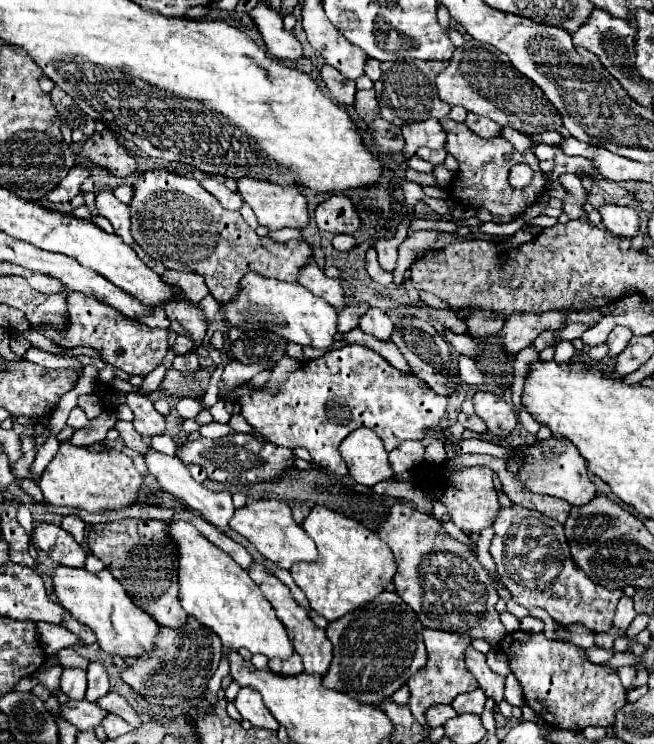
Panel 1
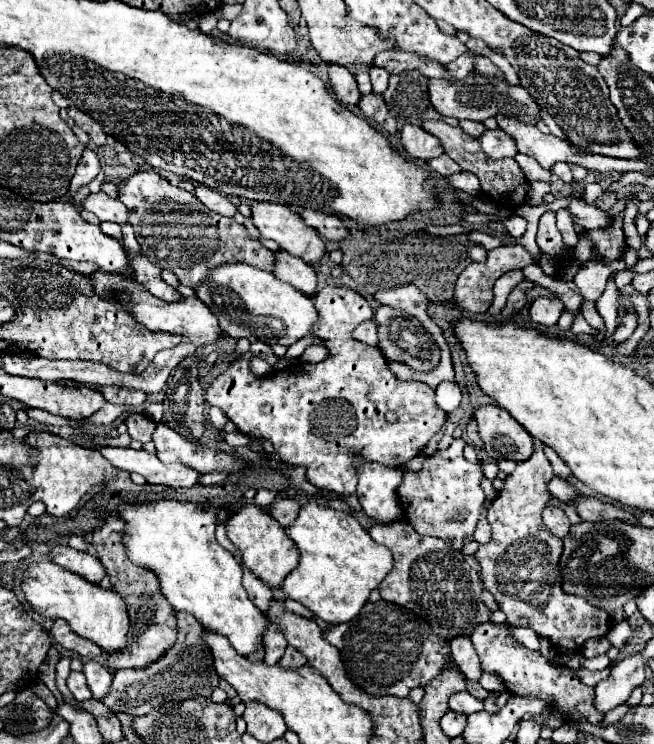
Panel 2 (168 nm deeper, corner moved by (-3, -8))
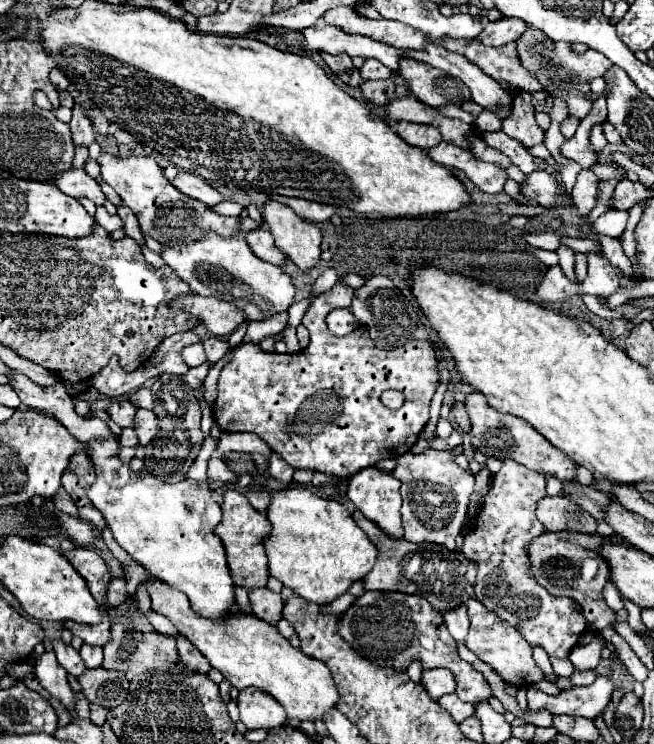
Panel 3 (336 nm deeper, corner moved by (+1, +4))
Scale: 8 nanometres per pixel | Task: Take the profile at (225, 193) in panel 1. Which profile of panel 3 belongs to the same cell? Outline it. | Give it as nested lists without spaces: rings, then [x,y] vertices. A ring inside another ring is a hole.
[[[180,170],[180,174],[172,180],[172,184],[180,192],[184,192],[186,196],[196,198],[196,200],[200,200],[200,202],[204,202],[208,206],[216,206],[216,204],[220,204],[224,200],[224,196],[218,190],[214,190],[210,184],[206,184],[204,178],[196,176],[192,172],[182,172]]]

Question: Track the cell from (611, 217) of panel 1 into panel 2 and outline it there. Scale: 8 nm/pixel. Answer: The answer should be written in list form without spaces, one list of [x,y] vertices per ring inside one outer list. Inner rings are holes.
[[[572,196],[570,204],[566,210],[572,214],[574,224],[578,224],[584,230],[596,230],[596,228],[606,228],[612,220],[606,218],[606,212],[598,210],[594,204],[586,204],[582,198]]]

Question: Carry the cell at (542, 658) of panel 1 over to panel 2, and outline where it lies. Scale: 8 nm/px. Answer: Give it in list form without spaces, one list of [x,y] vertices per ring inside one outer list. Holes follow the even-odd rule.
[[[494,622],[478,624],[470,638],[480,656],[480,668],[484,672],[498,674],[504,680],[510,694],[540,698],[548,702],[552,708],[556,708],[558,712],[562,712],[564,718],[568,718],[572,712],[580,712],[592,724],[602,722],[604,714],[594,708],[594,688],[582,684],[574,670],[556,668],[540,652],[532,652],[524,644],[516,642],[508,624],[494,624]]]

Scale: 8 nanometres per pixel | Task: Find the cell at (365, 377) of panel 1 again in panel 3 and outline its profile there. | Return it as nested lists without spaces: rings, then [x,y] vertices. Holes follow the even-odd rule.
[[[338,280],[330,290],[312,296],[302,318],[302,324],[306,324],[310,332],[310,344],[296,354],[262,352],[258,344],[240,344],[234,350],[232,360],[220,374],[218,384],[224,382],[224,388],[218,388],[218,398],[214,402],[214,418],[224,432],[254,432],[292,468],[310,468],[336,478],[350,478],[358,470],[386,458],[398,458],[414,446],[428,422],[430,400],[438,388],[432,346],[430,342],[414,340],[390,352],[378,350],[364,326],[344,338],[332,336],[326,328],[326,316],[334,308],[350,308],[354,292],[352,286]],[[384,390],[402,392],[406,396],[404,406],[400,410],[388,410],[380,404],[380,394]]]

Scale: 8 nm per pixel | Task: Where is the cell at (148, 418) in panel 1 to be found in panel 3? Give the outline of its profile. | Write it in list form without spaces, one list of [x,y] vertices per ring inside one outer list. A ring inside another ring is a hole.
[[[114,400],[108,406],[108,414],[110,414],[112,422],[116,422],[122,428],[126,428],[126,426],[132,426],[134,424],[136,406],[130,400]]]

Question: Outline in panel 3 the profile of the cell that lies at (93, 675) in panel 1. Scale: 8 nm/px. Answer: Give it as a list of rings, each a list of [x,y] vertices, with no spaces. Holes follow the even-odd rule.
[[[82,644],[80,656],[82,656],[86,668],[90,668],[90,670],[102,666],[102,648],[100,648],[100,646],[88,646],[88,644]]]

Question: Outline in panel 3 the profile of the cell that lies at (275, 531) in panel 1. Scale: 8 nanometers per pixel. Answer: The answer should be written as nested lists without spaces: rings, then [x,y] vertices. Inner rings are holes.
[[[226,490],[224,492],[224,506],[222,506],[222,520],[216,526],[216,534],[222,538],[226,554],[228,554],[228,568],[236,586],[244,588],[258,588],[266,586],[268,580],[268,558],[264,540],[270,536],[272,524],[266,514],[258,512],[250,506],[248,498],[240,490]]]

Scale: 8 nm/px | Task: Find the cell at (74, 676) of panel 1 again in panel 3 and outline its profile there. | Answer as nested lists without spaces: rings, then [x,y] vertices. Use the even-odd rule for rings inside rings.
[[[56,640],[54,642],[54,652],[56,652],[56,658],[58,662],[62,664],[62,668],[72,674],[72,676],[82,676],[86,672],[86,666],[84,662],[80,660],[80,654],[70,646],[70,644],[64,644],[62,640]]]

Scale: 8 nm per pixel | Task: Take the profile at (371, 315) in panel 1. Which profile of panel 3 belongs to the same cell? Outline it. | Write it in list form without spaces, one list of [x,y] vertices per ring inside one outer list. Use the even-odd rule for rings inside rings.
[[[332,310],[326,316],[326,324],[334,336],[346,336],[360,326],[350,310]]]

